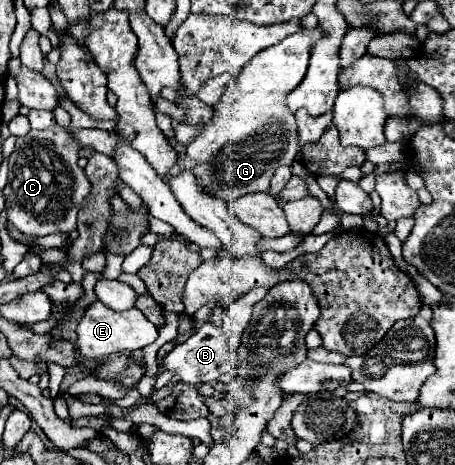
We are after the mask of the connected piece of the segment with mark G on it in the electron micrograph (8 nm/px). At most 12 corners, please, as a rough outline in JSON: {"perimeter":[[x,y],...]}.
{"perimeter":[[300,30],[252,58],[178,154],[224,202],[268,190],[298,152],[286,96]]}

